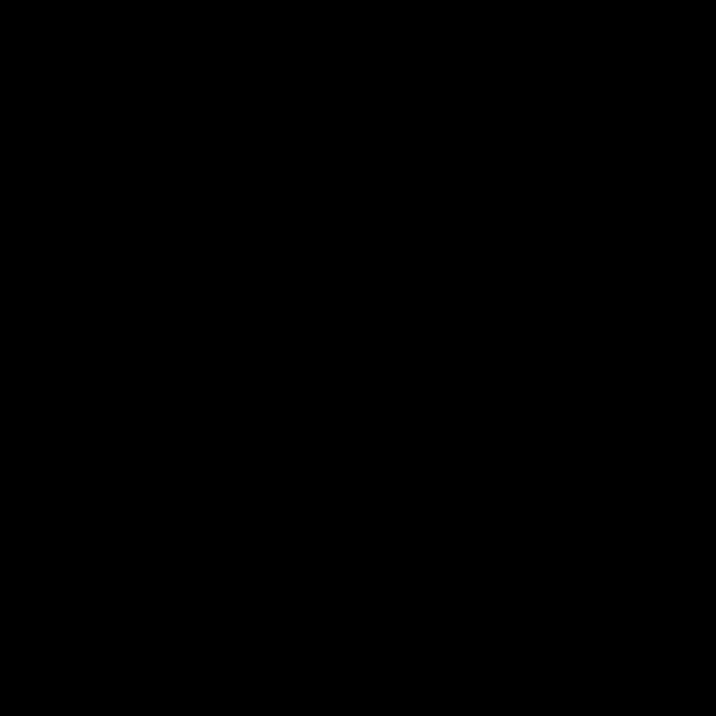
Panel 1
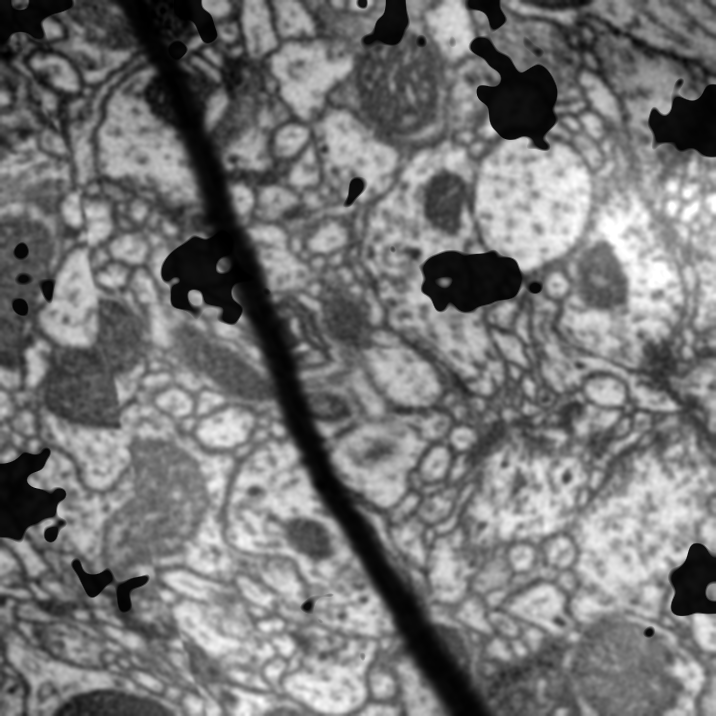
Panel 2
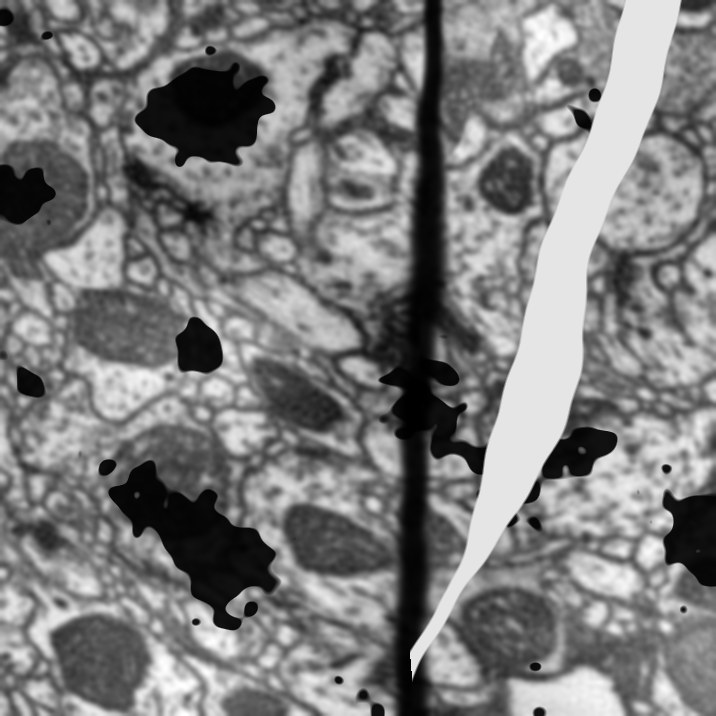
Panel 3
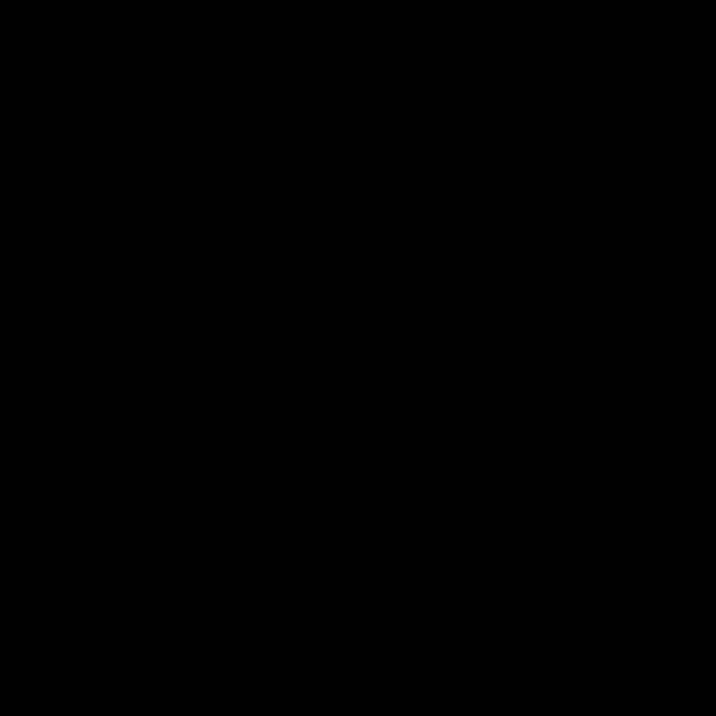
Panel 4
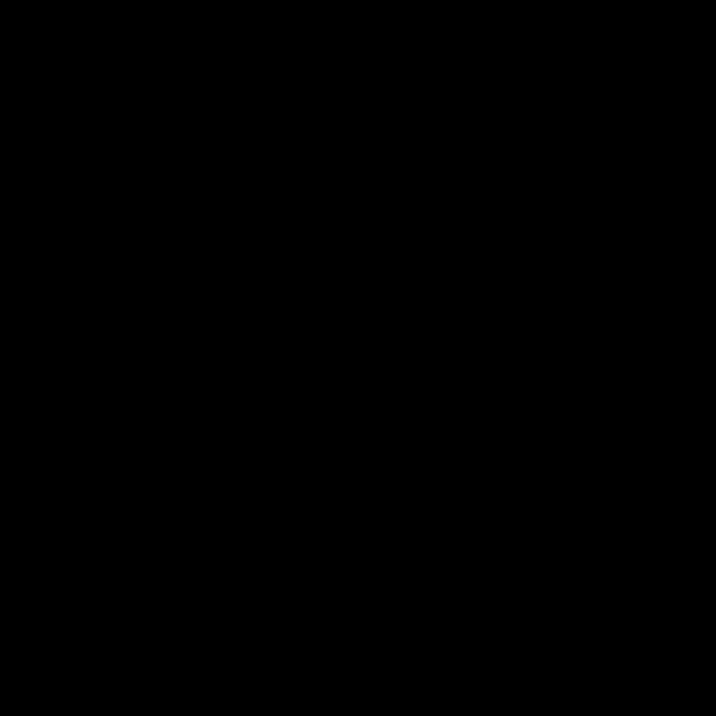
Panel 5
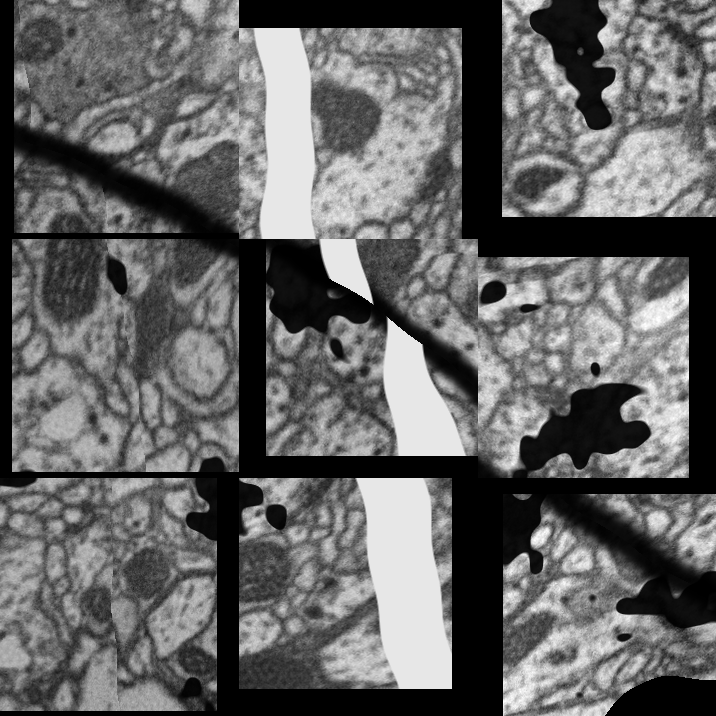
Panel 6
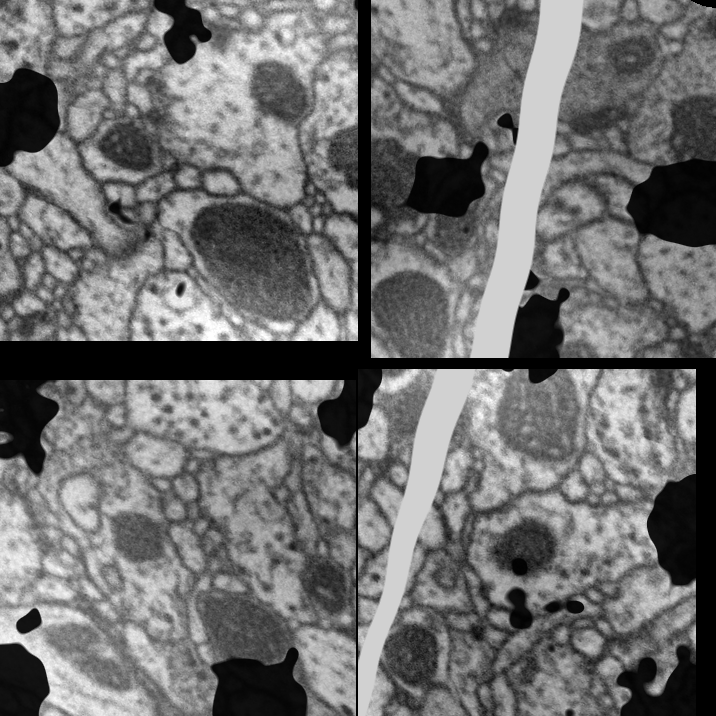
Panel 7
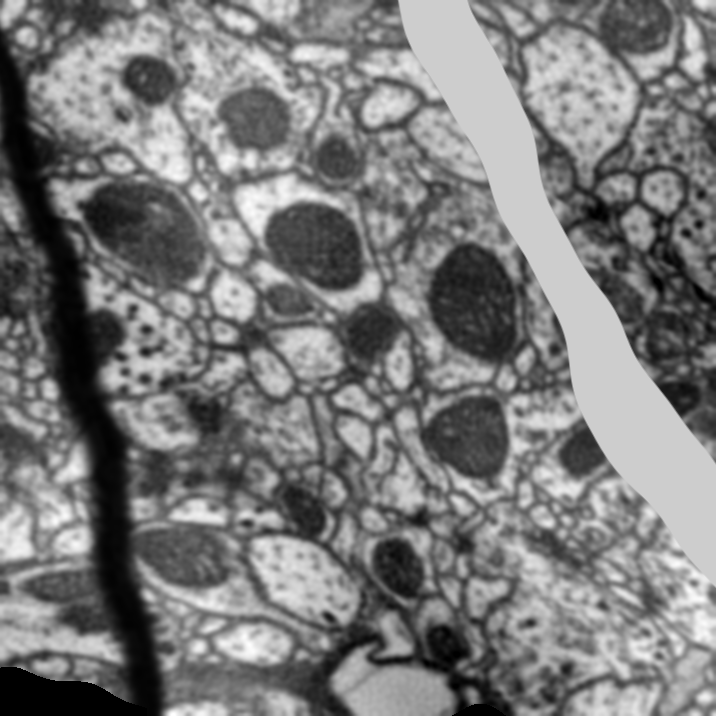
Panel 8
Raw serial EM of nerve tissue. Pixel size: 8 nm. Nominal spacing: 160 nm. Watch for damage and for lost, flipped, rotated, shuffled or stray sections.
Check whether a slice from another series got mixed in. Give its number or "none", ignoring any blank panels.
none

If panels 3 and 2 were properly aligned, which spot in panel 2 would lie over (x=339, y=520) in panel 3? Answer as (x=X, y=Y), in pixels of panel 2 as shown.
(x=319, y=515)

